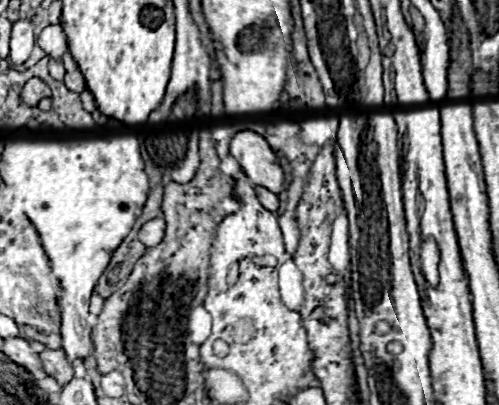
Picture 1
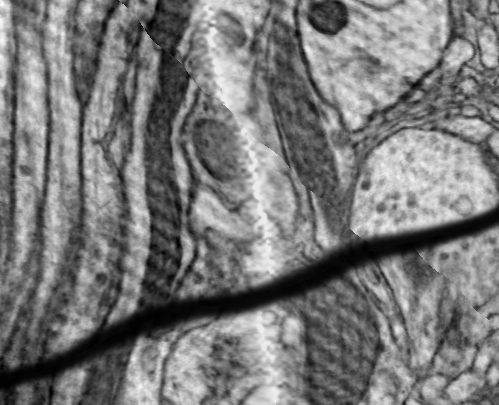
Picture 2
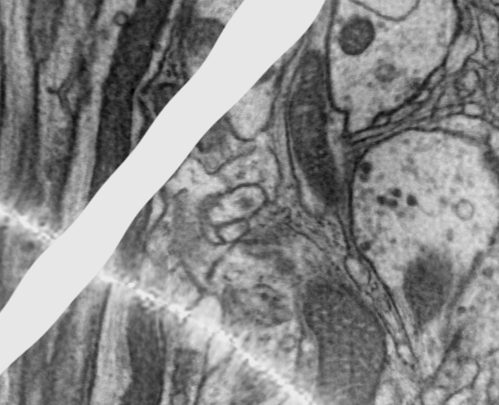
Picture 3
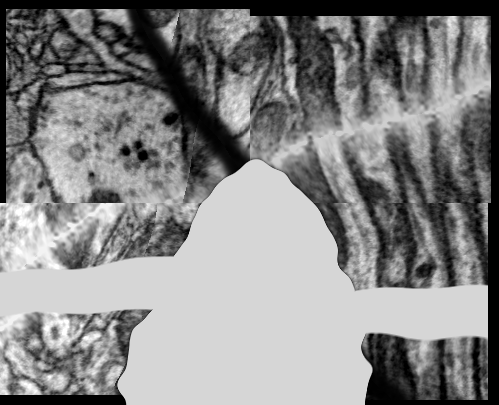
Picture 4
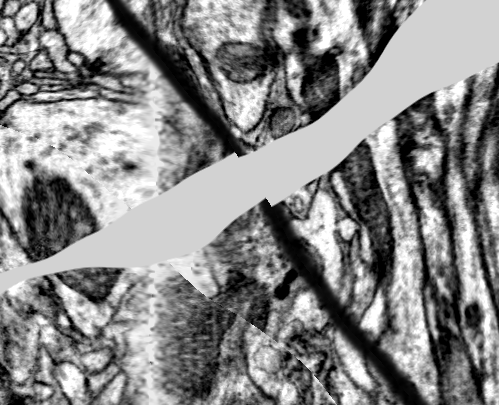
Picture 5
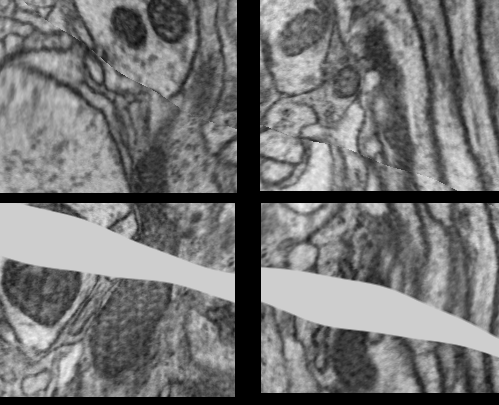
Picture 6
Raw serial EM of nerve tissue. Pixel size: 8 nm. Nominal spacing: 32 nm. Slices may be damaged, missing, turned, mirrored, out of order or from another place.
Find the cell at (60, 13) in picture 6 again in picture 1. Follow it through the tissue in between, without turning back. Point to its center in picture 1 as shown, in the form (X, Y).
(34, 90)

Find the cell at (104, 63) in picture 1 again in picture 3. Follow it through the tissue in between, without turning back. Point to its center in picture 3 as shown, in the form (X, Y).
(379, 67)

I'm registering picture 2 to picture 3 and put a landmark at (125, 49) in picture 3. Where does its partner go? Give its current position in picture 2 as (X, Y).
(163, 78)

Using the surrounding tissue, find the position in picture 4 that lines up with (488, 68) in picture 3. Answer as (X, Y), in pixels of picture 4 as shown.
(39, 33)

